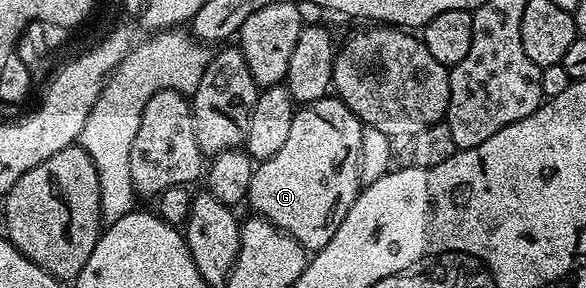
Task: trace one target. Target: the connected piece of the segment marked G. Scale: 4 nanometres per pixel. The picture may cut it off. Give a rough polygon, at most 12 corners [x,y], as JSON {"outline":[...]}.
{"outline":[[300,105],[246,205],[314,252],[361,189],[364,129]]}

